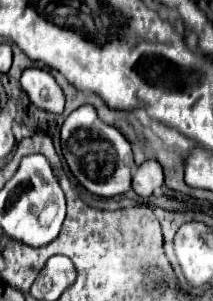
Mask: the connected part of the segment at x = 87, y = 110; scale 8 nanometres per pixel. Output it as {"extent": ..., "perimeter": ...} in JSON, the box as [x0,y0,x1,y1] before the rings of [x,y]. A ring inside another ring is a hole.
{"extent":[62,106,134,198],"perimeter":[[[80,106],[78,110],[74,110],[62,124],[62,154],[66,158],[66,164],[70,166],[70,172],[78,178],[78,182],[92,194],[102,196],[102,198],[110,198],[116,194],[124,194],[126,190],[130,190],[130,168],[126,166],[126,162],[134,162],[132,158],[132,150],[128,140],[110,124],[104,124],[94,106]],[[104,168],[114,168],[112,174],[102,174]]]}

